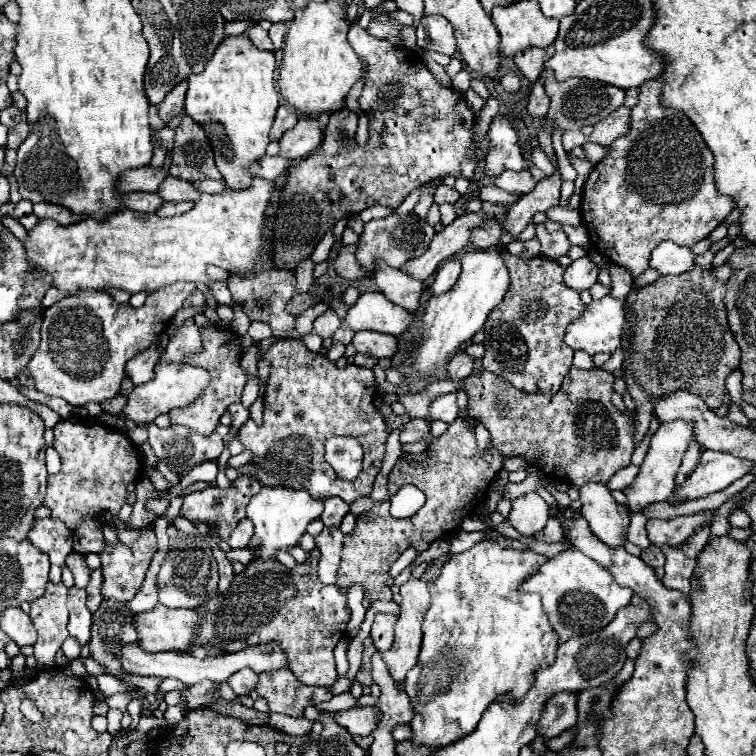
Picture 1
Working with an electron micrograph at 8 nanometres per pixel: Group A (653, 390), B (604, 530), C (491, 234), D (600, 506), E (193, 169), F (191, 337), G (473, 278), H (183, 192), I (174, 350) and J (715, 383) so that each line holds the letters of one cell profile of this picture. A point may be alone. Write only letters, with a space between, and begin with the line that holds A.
A J
B D
C
E
F I
G
H

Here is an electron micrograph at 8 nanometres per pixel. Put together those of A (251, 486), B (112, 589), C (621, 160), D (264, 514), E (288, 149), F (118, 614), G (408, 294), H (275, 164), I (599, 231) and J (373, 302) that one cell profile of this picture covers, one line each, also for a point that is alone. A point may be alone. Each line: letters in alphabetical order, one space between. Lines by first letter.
A
B
C I
D
E
F
G
H
J

